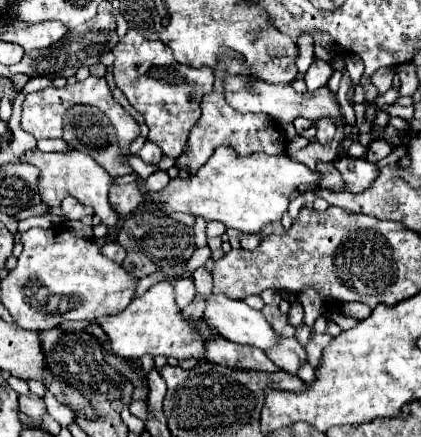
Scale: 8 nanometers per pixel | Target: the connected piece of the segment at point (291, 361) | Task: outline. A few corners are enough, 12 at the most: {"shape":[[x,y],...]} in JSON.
{"shape":[[294,337],[264,351],[280,369],[296,373],[306,361],[304,347]]}

